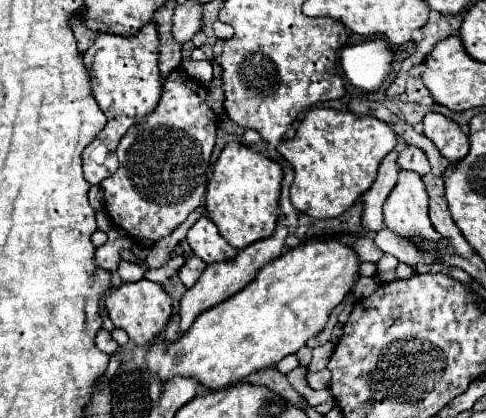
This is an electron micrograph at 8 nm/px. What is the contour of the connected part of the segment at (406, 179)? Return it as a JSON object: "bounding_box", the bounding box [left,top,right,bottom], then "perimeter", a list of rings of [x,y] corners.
{"bounding_box":[384,170,442,264],"perimeter":[[[400,170],[398,184],[392,190],[392,194],[388,196],[386,204],[384,204],[384,224],[388,226],[388,230],[398,234],[400,238],[412,240],[416,244],[416,248],[420,252],[430,254],[434,258],[434,262],[442,264],[442,258],[438,256],[438,248],[436,248],[436,244],[442,240],[442,236],[434,230],[434,226],[432,226],[432,222],[428,218],[428,194],[424,190],[422,178],[416,176],[416,172]]]}

